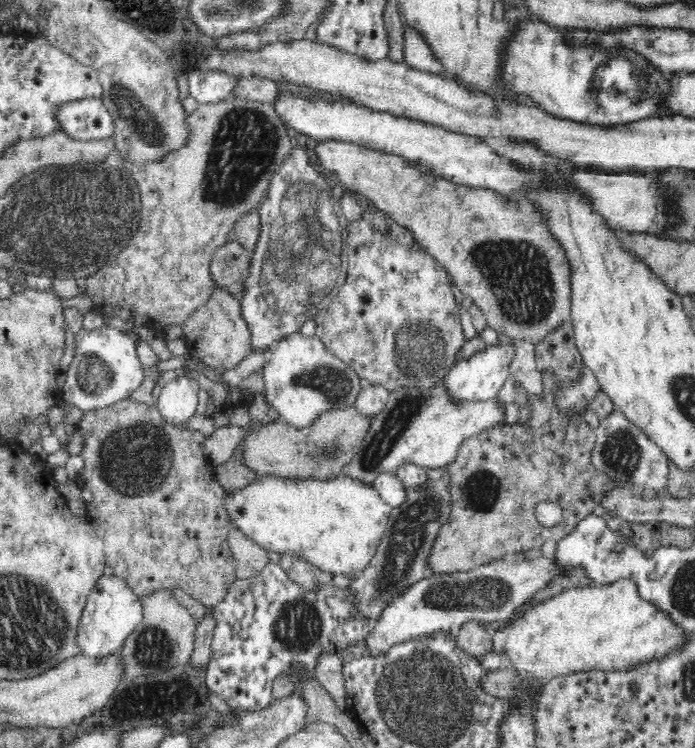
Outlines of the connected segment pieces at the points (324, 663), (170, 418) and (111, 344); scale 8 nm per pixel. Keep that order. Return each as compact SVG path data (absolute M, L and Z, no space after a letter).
M326 654L326 656L318 662L318 670L315 671L315 676L319 684L322 685L334 699L338 708L348 714L347 692L343 675L343 669L346 663L339 655Z
M184 376L161 384L157 408L162 419L175 427L188 424L196 416L199 389L194 380L188 380Z
M106 326L100 329L79 328L74 334L74 356L64 389L58 389L56 393L58 400L63 397L80 412L90 412L92 408L108 407L125 400L144 380L144 369L137 353L140 345L130 332Z

